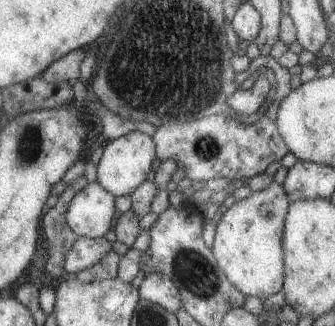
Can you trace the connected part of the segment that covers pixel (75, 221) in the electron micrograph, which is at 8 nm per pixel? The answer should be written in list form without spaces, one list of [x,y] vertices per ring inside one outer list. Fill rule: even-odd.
[[[90,182],[72,198],[66,222],[78,237],[100,238],[106,234],[116,214],[114,195],[99,182]]]

